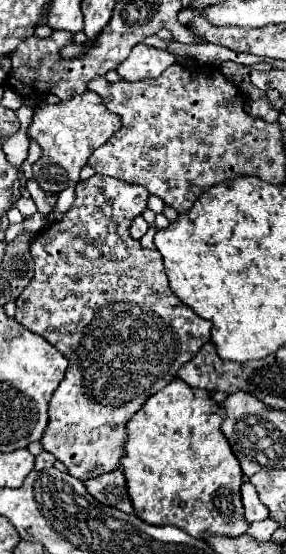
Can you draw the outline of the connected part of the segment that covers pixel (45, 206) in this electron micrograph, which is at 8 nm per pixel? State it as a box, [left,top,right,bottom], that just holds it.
[27,180,57,216]

